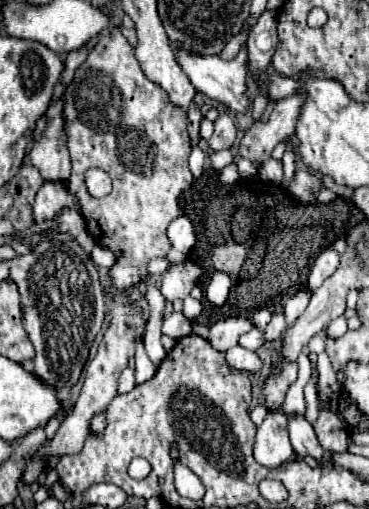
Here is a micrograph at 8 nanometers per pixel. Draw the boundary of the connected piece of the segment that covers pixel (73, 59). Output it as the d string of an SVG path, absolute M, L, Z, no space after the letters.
M84 48L84 50L74 50L74 52L68 54L68 58L66 58L66 62L64 62L64 76L62 76L64 84L68 84L68 82L72 80L74 70L76 70L84 60L86 60L88 54L90 54L88 48Z

